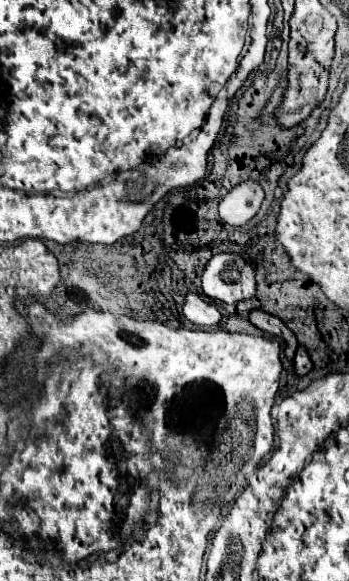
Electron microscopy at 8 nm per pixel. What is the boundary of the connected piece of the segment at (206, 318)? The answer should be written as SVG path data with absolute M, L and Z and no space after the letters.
M191 291L185 297L183 315L187 321L191 321L193 325L199 325L199 327L213 327L221 321L219 307L215 303L209 303L207 297L203 297L199 293L191 293Z

